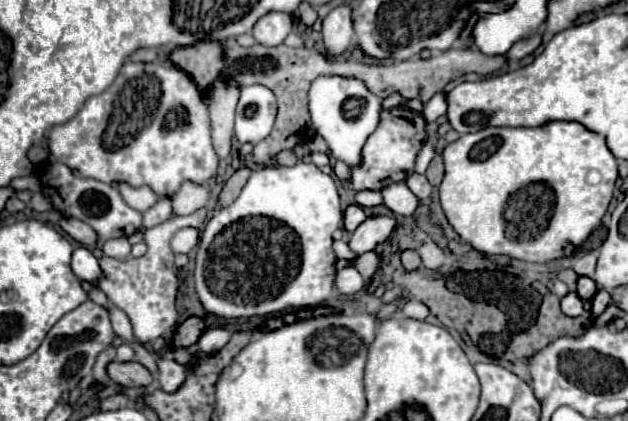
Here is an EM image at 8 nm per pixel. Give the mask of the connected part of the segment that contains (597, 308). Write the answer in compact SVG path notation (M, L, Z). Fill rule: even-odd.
M600 289L600 291L594 295L594 299L592 299L592 313L590 313L590 319L594 321L594 319L608 307L608 303L610 303L610 293L604 291L604 289Z

